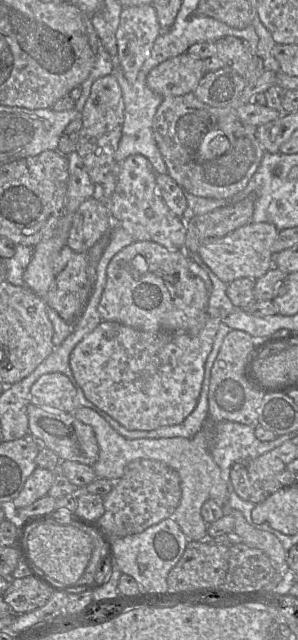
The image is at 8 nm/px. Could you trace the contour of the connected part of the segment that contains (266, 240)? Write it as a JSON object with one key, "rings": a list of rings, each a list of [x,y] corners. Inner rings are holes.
{"rings":[[[267,222],[249,223],[226,236],[208,239],[198,249],[198,254],[213,273],[228,284],[239,278],[259,279],[272,267],[272,245],[278,235],[275,225]]]}

